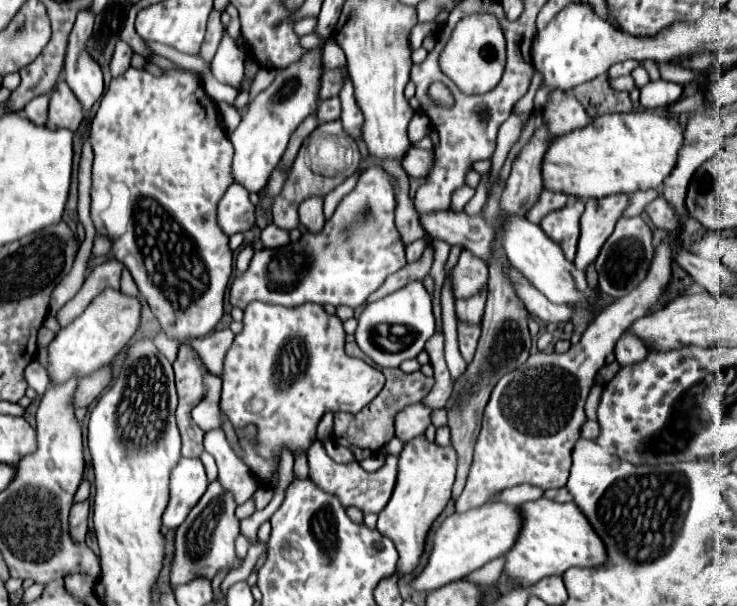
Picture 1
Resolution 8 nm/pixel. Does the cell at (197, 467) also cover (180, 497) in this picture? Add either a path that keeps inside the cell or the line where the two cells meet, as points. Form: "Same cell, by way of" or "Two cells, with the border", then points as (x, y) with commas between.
Same cell, by way of (184, 476)

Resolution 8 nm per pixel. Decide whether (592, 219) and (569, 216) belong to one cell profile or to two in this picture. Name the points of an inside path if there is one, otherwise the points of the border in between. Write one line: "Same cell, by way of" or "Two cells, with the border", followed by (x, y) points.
Two cells, with the border (574, 262), (578, 248), (578, 239), (580, 238), (580, 219), (584, 212), (584, 201)

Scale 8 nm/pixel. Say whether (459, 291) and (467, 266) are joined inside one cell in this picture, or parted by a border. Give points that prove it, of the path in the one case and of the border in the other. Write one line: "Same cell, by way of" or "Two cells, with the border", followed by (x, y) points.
Same cell, by way of (460, 284)

